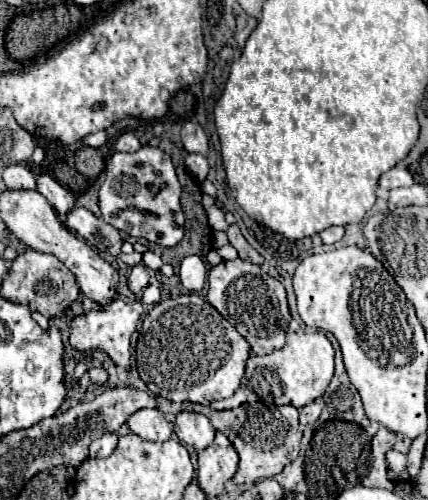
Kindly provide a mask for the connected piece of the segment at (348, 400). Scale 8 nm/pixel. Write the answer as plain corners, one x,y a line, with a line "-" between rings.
325,331
323,333
335,347
335,375
327,387
327,391
323,393
323,401
325,401
325,409
327,409
327,417
329,419
341,419
341,421
351,421
361,425
369,435
375,435
379,425
369,421
365,411
363,411
363,403
361,397
357,393
357,389
351,385
347,371
343,367
343,359
341,359
341,349
337,339

